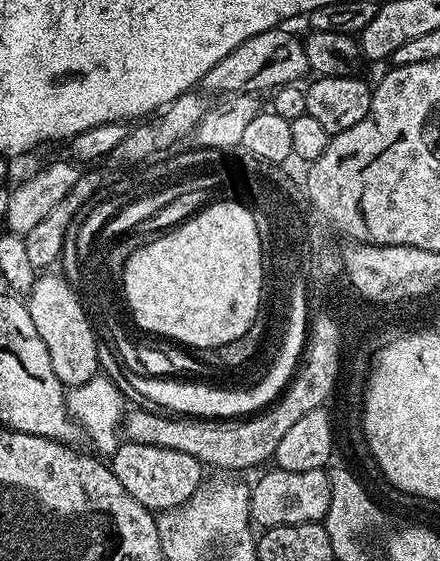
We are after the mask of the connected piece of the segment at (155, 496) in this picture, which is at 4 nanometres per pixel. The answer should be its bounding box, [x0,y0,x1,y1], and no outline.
[109,441,205,512]

